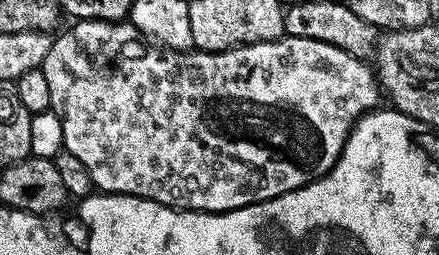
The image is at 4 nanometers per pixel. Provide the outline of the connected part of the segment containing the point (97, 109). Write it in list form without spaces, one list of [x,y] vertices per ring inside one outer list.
[[[77,20],[73,25],[76,25],[73,29],[66,30],[60,38],[57,36],[53,40],[42,66],[46,84],[50,87],[51,112],[56,113],[62,123],[66,152],[76,156],[85,165],[86,171],[90,171],[90,179],[97,190],[145,197],[168,205],[171,209],[225,213],[259,201],[269,201],[278,195],[286,195],[290,191],[309,185],[312,181],[317,181],[332,170],[357,121],[364,114],[371,113],[382,101],[382,90],[376,74],[369,66],[368,69],[364,66],[367,64],[361,58],[350,55],[330,43],[322,43],[318,39],[298,39],[285,35],[277,41],[234,45],[226,51],[202,53],[165,49],[155,43],[149,43],[128,23]]]

